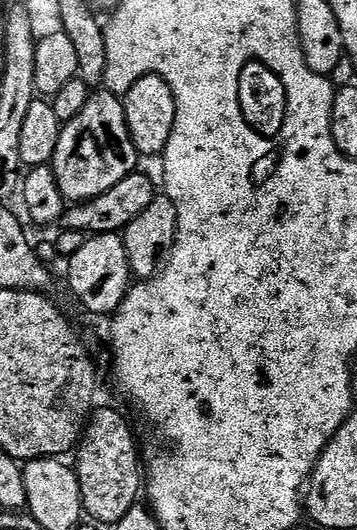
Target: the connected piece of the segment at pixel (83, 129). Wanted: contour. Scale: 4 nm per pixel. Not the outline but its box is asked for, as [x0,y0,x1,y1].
[51,91,139,202]

